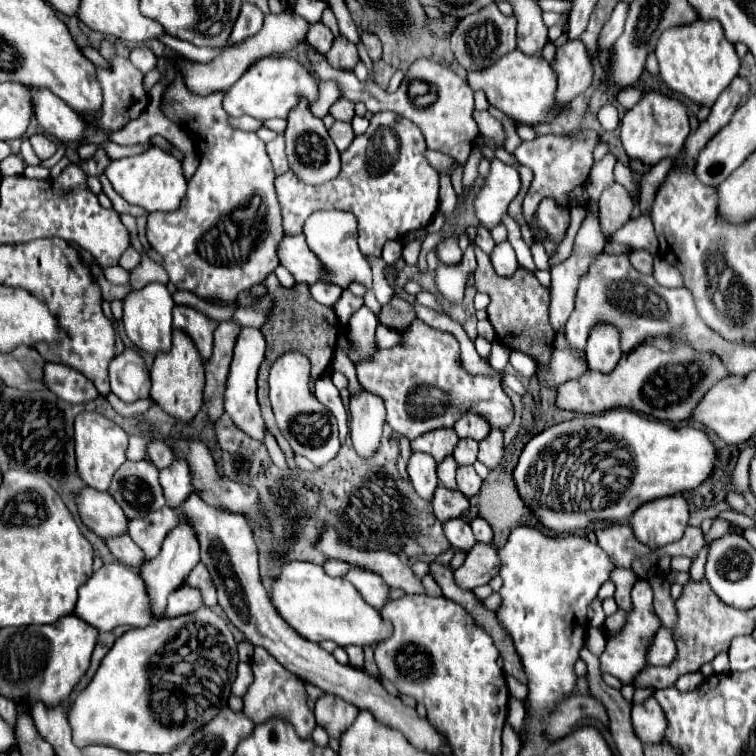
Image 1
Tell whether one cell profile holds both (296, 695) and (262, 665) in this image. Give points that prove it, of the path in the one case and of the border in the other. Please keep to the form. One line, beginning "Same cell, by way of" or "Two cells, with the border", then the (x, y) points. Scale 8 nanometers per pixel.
Same cell, by way of (285, 675)

